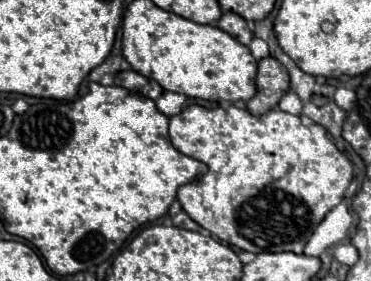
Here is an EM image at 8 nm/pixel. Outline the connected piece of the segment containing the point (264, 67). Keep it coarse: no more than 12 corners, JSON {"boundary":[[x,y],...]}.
{"boundary":[[273,57],[261,59],[257,95],[247,111],[263,115],[275,109],[289,75]]}

